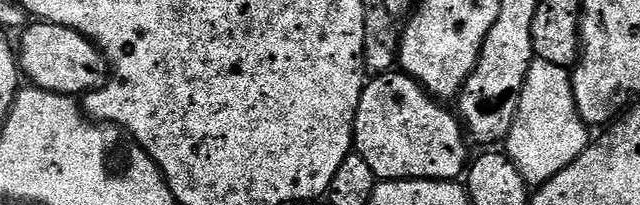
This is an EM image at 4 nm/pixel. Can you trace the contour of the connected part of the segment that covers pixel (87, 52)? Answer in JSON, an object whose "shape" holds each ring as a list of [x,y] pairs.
{"shape":[[[31,22],[17,40],[17,63],[22,75],[34,87],[59,96],[82,97],[103,87],[109,79],[109,65],[99,48],[77,30],[50,22]]]}

